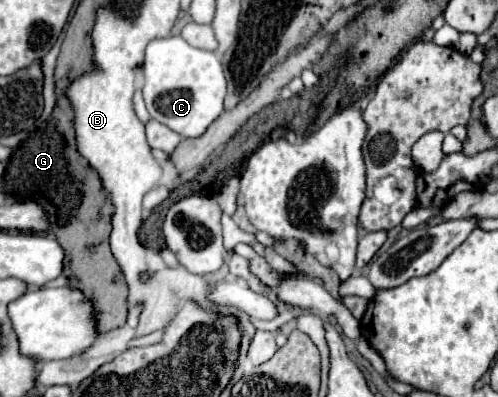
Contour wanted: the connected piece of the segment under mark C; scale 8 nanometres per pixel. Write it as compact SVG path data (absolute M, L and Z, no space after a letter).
M181 35L155 39L147 45L143 61L143 99L149 115L179 133L181 137L199 137L221 115L227 91L227 79L221 59L213 51L187 45Z

